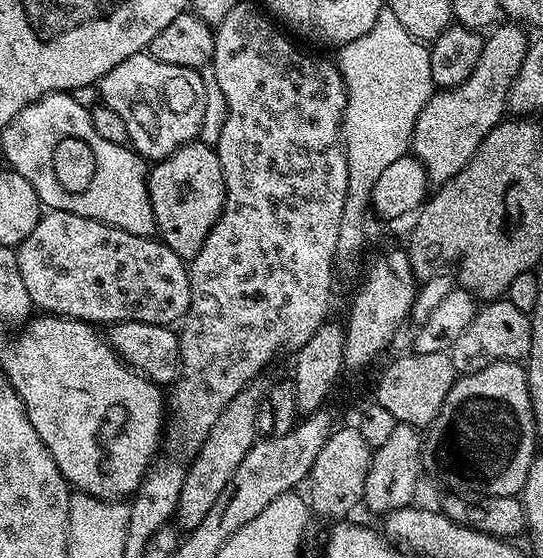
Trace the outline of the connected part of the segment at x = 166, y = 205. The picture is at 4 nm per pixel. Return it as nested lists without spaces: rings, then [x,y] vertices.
[[[201,141],[185,143],[184,146],[177,147],[167,159],[155,162],[149,168],[146,184],[152,201],[154,225],[161,242],[166,243],[168,249],[172,249],[172,253],[176,253],[180,258],[187,261],[194,259],[196,253],[200,253],[208,233],[216,225],[226,200],[224,173],[220,169],[220,157],[217,150],[211,144]]]

